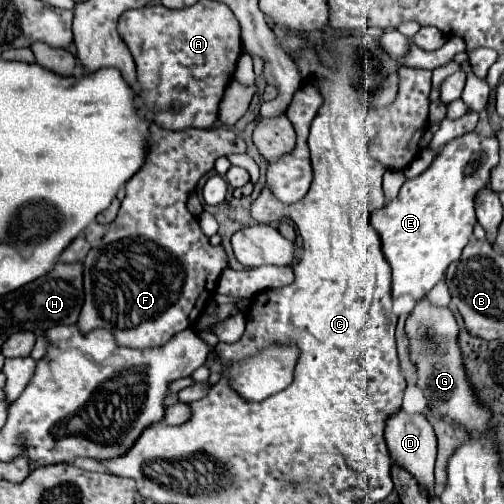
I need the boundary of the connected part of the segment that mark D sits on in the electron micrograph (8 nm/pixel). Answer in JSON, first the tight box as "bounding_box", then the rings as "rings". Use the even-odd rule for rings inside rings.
{"bounding_box":[386,411,436,497],"rings":[[[400,411],[386,423],[386,443],[392,455],[392,461],[408,471],[420,485],[422,493],[428,497],[434,495],[434,461],[436,461],[436,435],[432,431],[432,425],[424,415],[408,415],[406,411]]]}

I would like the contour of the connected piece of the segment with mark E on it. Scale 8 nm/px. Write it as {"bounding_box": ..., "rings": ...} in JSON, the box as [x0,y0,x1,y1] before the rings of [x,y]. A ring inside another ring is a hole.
{"bounding_box":[372,131,498,299],"rings":[[[470,131],[448,141],[432,165],[418,177],[408,179],[400,195],[384,205],[382,209],[374,211],[372,225],[382,237],[382,249],[386,261],[392,265],[392,295],[412,295],[414,299],[422,299],[446,273],[448,265],[454,263],[462,249],[468,245],[472,237],[472,229],[476,225],[474,215],[474,199],[476,195],[490,183],[490,171],[498,165],[498,139],[496,135],[480,135],[478,131]]]}

